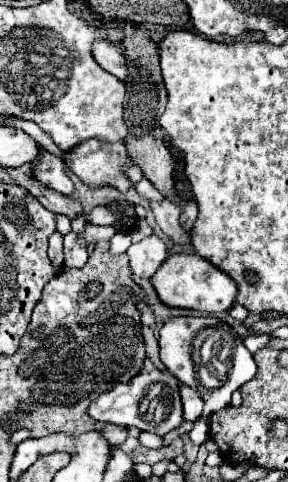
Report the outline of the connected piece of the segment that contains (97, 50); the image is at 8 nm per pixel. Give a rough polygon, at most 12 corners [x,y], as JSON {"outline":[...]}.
{"outline":[[95,40],[91,46],[95,62],[119,80],[127,66],[119,46]]}

